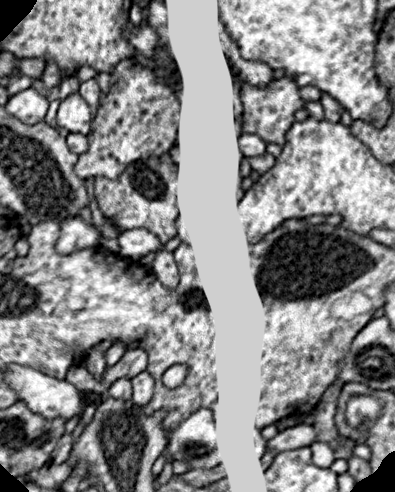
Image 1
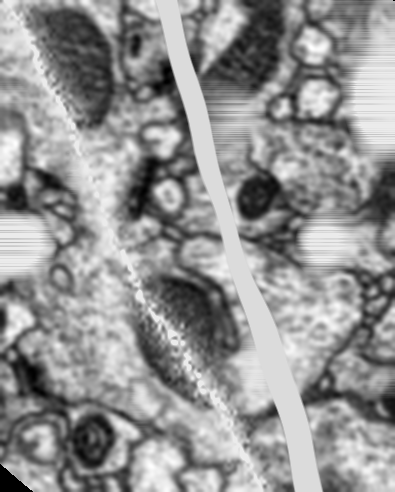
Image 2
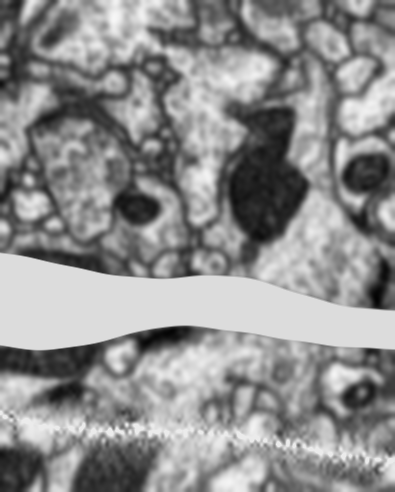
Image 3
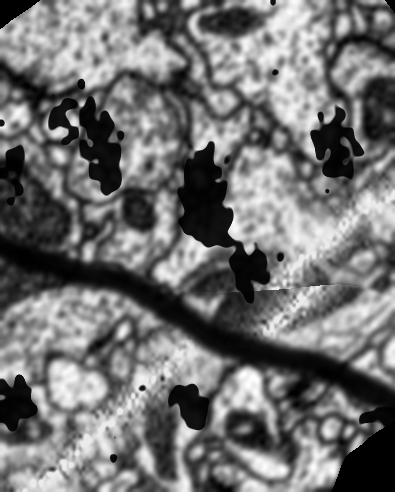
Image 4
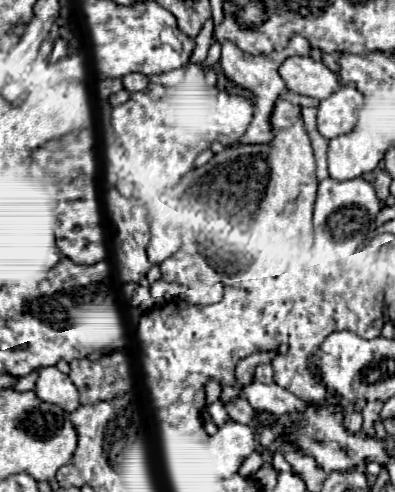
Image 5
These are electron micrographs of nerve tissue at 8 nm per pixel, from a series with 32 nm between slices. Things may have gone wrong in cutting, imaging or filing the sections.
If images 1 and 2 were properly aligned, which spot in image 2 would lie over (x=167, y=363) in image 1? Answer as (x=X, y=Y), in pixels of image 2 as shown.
(x=70, y=267)

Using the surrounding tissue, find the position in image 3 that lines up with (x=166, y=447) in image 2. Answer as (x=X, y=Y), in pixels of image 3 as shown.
(x=339, y=116)

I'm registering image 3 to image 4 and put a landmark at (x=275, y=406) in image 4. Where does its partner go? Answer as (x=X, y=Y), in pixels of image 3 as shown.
(x=367, y=365)

